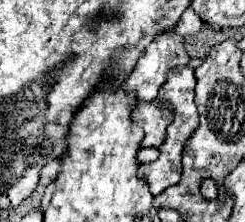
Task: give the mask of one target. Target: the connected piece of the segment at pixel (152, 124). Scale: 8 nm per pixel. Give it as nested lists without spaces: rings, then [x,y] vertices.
[[[153,99],[149,103],[141,103],[135,113],[133,121],[145,131],[145,139],[141,147],[161,147],[165,141],[165,131],[173,121],[173,111],[161,103],[161,99]]]

